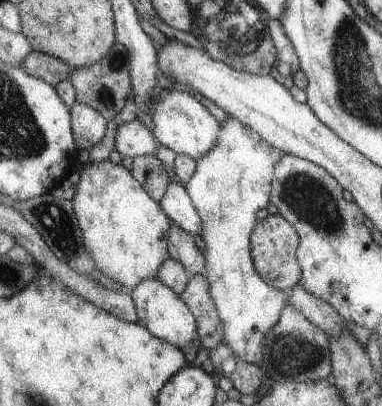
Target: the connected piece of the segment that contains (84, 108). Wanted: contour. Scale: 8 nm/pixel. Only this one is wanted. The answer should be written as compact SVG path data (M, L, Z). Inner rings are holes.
M74 103L71 115L73 137L78 150L90 151L106 135L108 120L100 111L84 103Z

